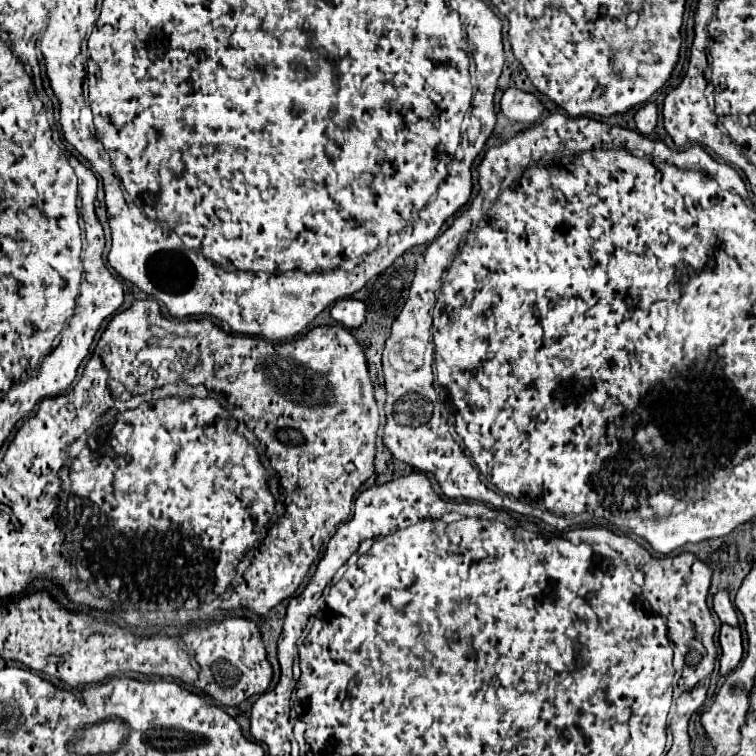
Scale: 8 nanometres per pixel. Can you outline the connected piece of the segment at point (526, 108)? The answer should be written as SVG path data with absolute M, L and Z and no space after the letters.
M508 88L504 92L500 106L502 106L502 114L508 120L520 122L520 124L534 124L544 110L544 106L540 104L536 96L516 90L516 88Z

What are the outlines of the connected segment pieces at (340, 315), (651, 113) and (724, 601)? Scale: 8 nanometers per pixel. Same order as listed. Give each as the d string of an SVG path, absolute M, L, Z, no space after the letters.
M344 298L334 304L332 318L344 328L360 328L366 322L366 306L360 300Z
M652 102L644 104L638 112L636 112L636 128L640 134L648 136L654 128L656 128L656 120L658 120L658 110Z
M720 590L720 592L714 596L714 612L718 614L720 622L730 624L730 626L738 626L738 616L736 616L734 604L730 602L730 596L728 596L726 590Z

